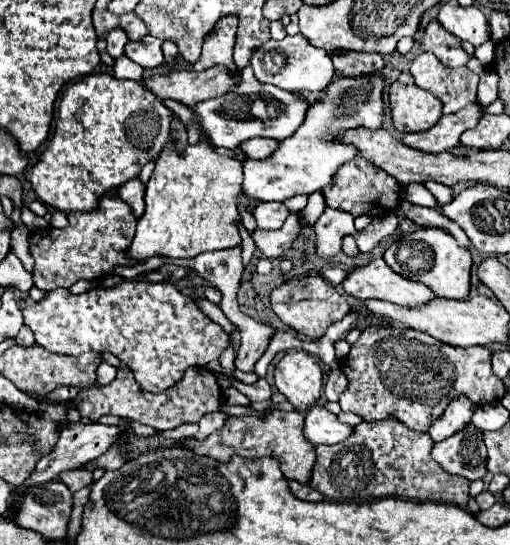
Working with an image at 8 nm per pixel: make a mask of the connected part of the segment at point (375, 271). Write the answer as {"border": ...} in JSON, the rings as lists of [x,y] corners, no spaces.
{"border":[[[375,258],[367,266],[353,270],[345,278],[343,290],[361,300],[381,298],[403,308],[419,308],[437,298],[425,284],[393,272],[383,258]]]}

